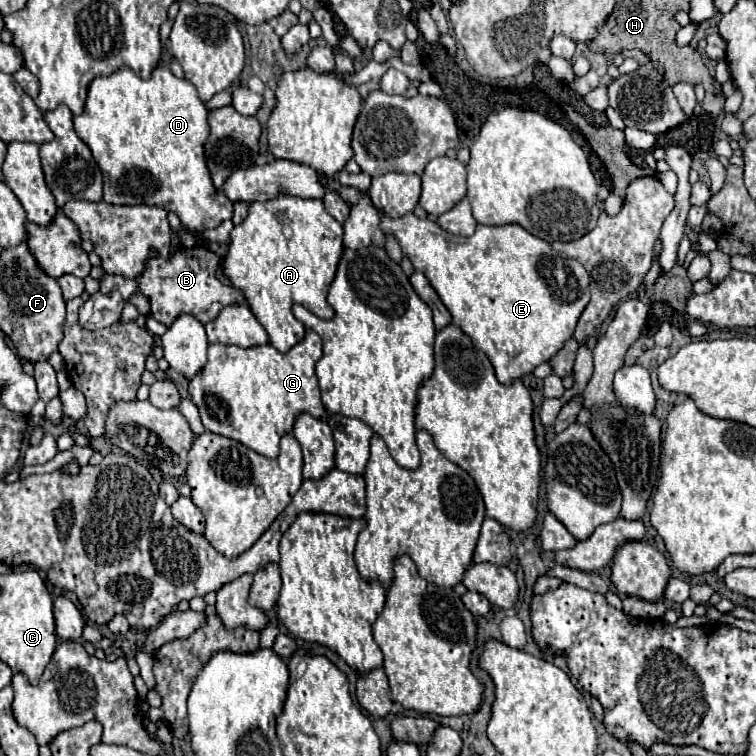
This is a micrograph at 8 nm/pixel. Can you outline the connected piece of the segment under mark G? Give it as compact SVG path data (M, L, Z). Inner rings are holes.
M312 329L308 331L306 339L296 343L288 353L278 353L270 343L266 345L258 345L258 347L236 347L236 345L220 345L220 343L212 343L208 347L208 363L204 365L204 369L188 379L188 393L192 403L198 407L200 417L202 417L202 425L212 431L218 433L222 437L234 439L246 447L250 447L252 451L274 459L278 455L278 443L280 437L284 433L290 433L294 419L300 413L310 413L312 417L318 419L326 419L326 409L322 407L320 401L320 389L318 389L318 379L314 373L314 365L322 355L322 339L312 333Z

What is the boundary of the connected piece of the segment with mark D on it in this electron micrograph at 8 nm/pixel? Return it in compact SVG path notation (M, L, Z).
M158 65L150 79L140 79L130 67L120 67L108 77L96 77L88 87L84 111L74 117L74 131L90 147L104 177L104 201L112 205L160 205L174 211L182 225L190 229L216 227L232 219L232 203L216 193L206 161L204 143L208 139L208 109L198 99L196 87L178 79L168 67Z

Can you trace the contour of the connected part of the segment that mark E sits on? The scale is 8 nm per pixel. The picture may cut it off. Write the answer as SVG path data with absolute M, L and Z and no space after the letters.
M408 213L402 219L380 215L380 219L382 231L394 233L414 269L422 271L440 295L452 315L452 323L458 325L472 339L472 343L488 355L498 381L504 385L532 373L536 365L554 357L564 341L572 337L576 321L590 301L586 269L576 259L556 253L548 241L530 235L520 225L478 225L472 237L456 237L444 231L438 223L418 219L414 213Z

